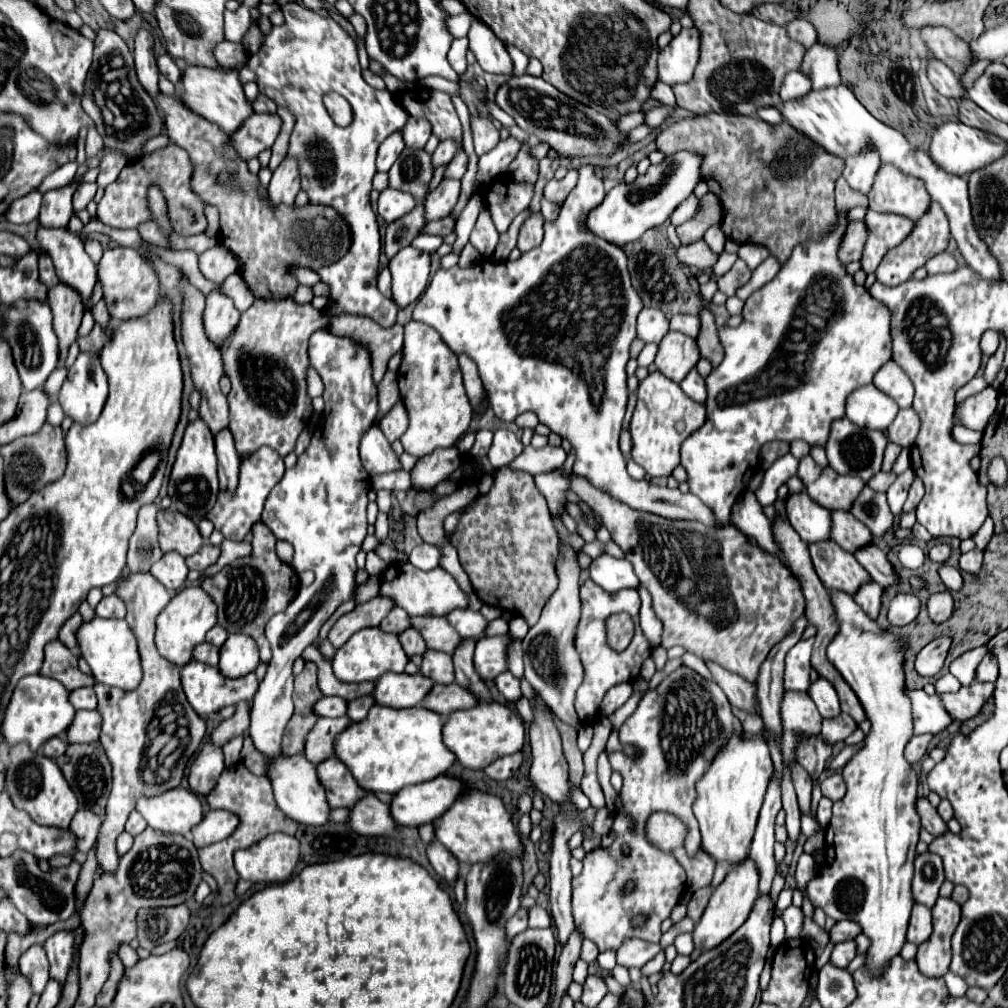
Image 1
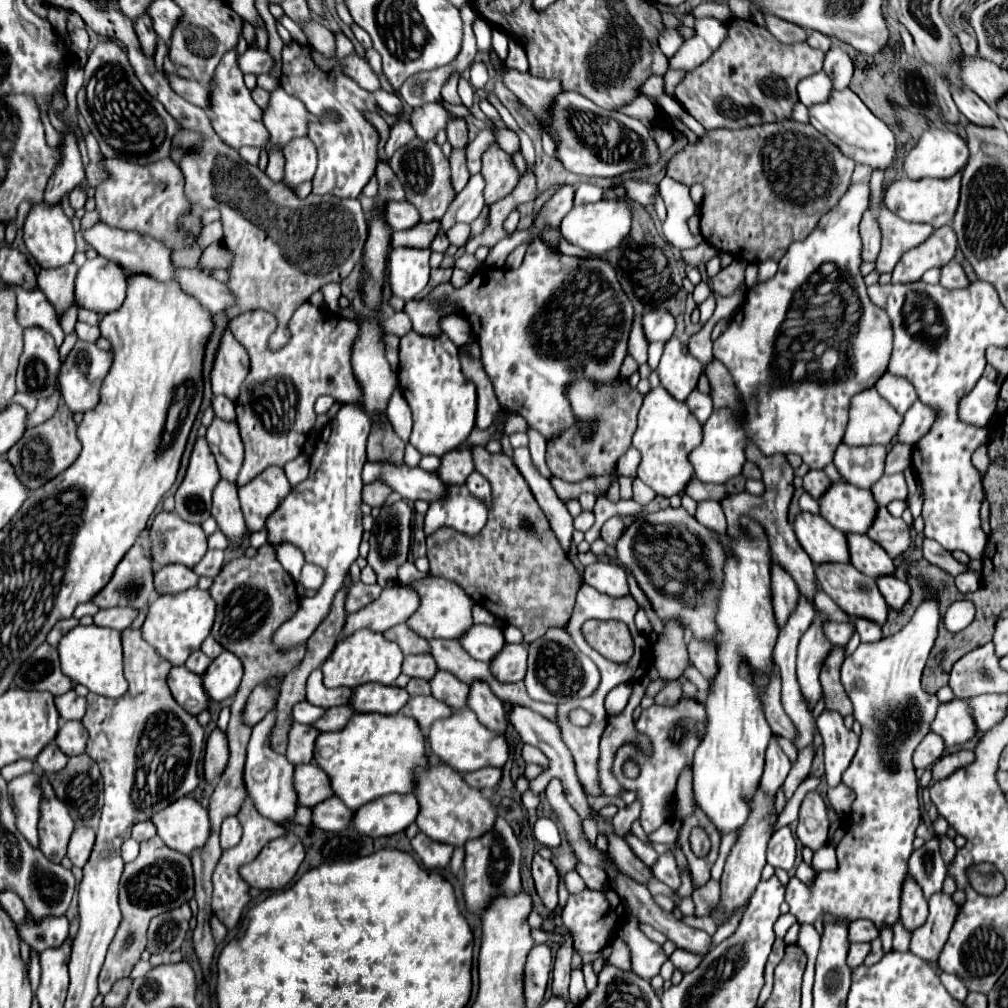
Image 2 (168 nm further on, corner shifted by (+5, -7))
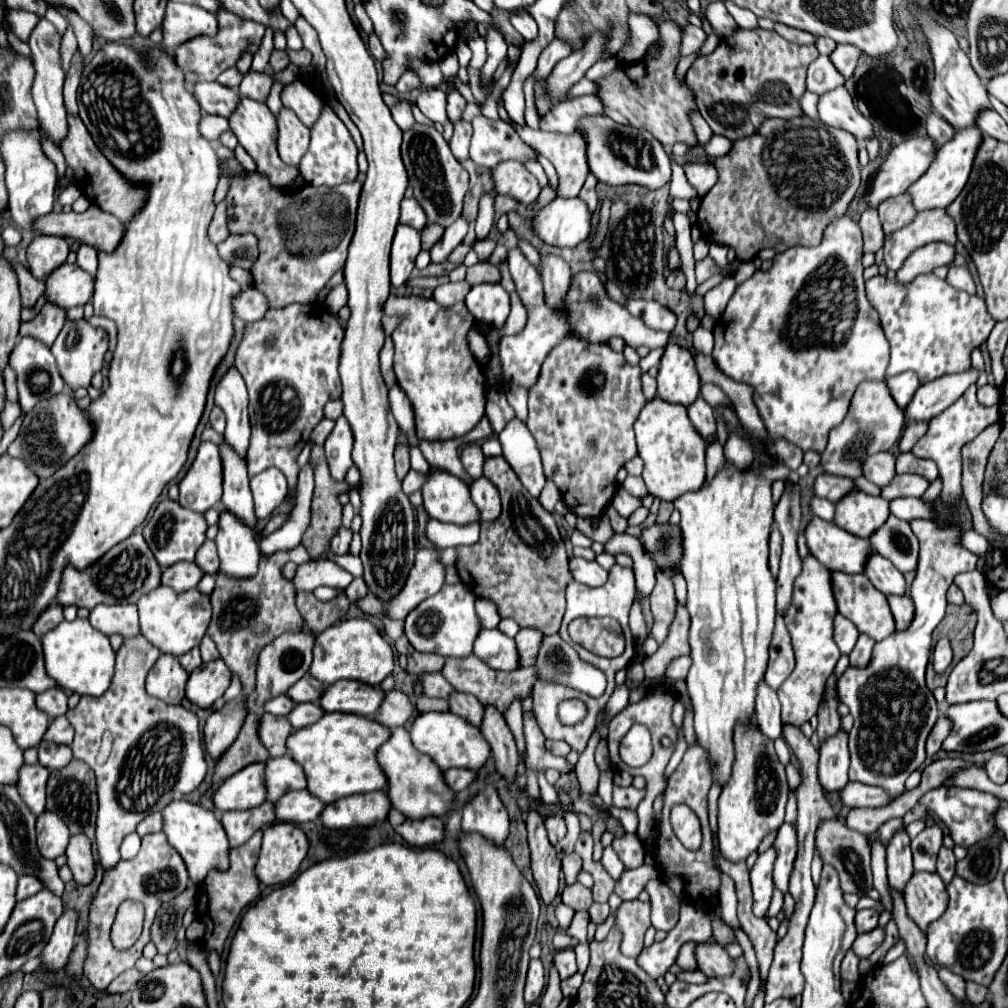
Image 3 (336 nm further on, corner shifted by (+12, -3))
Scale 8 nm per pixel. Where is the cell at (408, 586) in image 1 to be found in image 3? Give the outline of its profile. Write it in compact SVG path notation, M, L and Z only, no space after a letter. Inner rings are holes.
M443 584L443 588L423 600L405 618L405 636L419 652L435 652L441 656L469 656L473 650L473 640L477 638L481 624L475 614L475 594L465 584Z

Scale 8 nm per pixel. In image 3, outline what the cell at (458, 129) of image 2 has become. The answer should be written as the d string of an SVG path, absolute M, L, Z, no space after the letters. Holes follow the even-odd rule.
M449 92L449 94L447 94L447 116L449 116L449 122L451 122L451 124L459 122L465 104L467 104L467 102L465 102L465 98L463 98L459 92Z

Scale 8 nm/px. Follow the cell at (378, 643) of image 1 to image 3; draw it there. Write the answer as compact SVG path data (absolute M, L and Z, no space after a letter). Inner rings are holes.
M351 618L317 634L313 648L313 664L309 672L325 686L331 686L337 680L345 678L379 686L393 672L393 664L395 664L393 650L387 644L387 640L381 636L381 632L369 620Z

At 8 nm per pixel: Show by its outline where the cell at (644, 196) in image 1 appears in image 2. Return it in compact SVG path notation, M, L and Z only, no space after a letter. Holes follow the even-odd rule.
M600 200L594 204L582 204L574 206L562 220L560 230L566 242L580 246L582 250L594 252L594 254L604 254L610 248L616 248L624 238L626 232L630 232L632 224L632 210L618 200Z

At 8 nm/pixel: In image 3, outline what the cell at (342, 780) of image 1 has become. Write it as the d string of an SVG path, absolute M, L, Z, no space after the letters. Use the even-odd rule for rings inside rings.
M289 756L267 760L265 784L267 784L267 800L271 800L271 802L279 800L279 796L283 796L283 792L307 788L303 768Z

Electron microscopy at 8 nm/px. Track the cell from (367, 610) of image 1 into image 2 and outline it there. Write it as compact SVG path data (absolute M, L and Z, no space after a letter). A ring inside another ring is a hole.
M396 584L392 588L386 588L378 600L354 614L348 614L344 636L350 636L360 628L386 632L392 626L404 624L418 610L418 604L420 596L412 586Z

